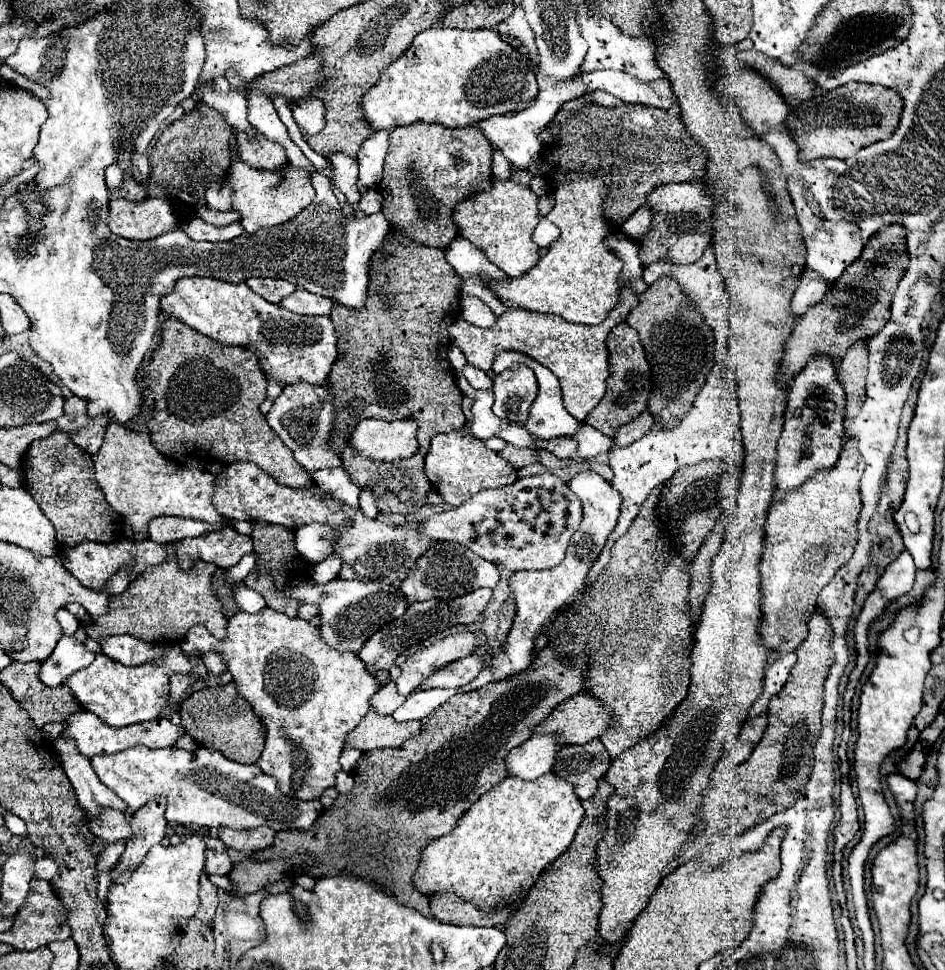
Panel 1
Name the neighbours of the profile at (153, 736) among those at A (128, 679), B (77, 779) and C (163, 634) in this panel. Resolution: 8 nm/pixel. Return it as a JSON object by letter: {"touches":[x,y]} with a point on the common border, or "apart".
{"A":{"touches":[117,726]},"B":{"touches":[75,747]},"C":"apart"}

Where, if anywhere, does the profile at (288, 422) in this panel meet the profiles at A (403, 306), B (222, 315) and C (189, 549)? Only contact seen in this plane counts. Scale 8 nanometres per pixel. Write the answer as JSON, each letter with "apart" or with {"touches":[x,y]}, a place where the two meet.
{"A":{"touches":[335,424]},"B":{"touches":[306,382]},"C":"apart"}

